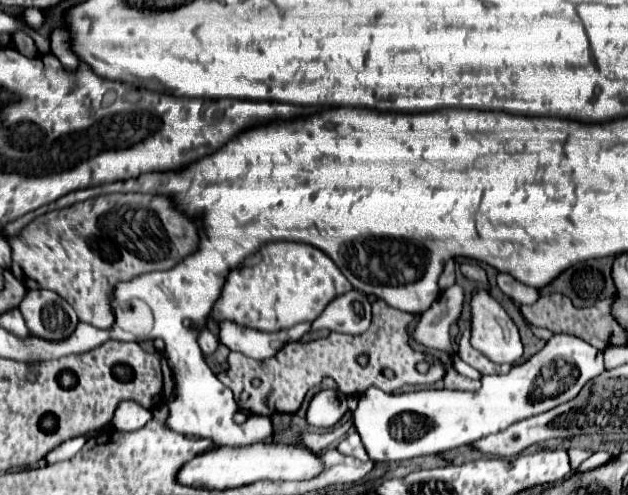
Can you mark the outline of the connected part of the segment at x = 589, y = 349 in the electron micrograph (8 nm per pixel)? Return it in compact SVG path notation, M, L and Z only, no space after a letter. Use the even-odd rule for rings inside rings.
M553 334L541 351L527 363L513 365L507 375L483 375L483 385L475 393L449 389L385 393L371 387L359 397L353 425L373 461L403 461L445 453L575 399L587 381L605 371L603 357L597 359L597 355L599 351L593 345L575 335Z

